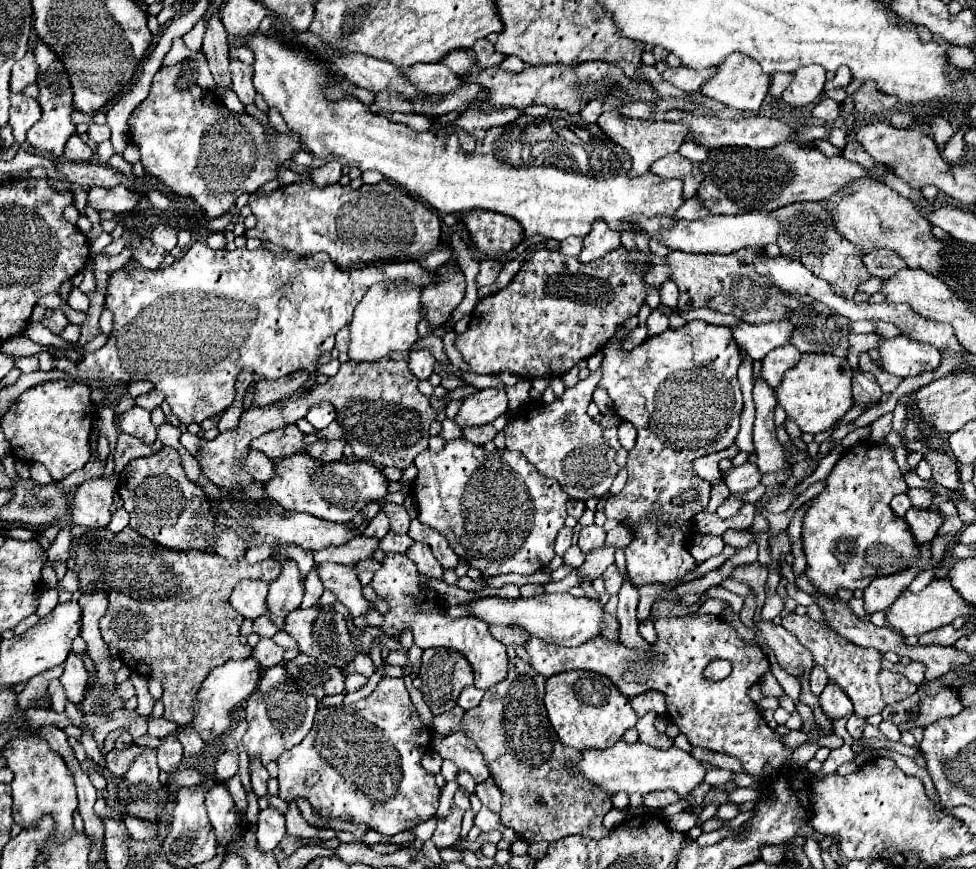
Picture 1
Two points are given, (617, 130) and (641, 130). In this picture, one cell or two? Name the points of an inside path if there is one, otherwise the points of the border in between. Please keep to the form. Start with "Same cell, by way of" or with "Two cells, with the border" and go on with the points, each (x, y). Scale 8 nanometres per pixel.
Same cell, by way of (620, 137), (635, 139)

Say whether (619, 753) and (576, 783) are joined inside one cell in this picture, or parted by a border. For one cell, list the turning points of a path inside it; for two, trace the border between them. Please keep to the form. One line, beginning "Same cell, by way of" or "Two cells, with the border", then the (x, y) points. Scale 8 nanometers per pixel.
Two cells, with the border (582, 752), (582, 758), (572, 768), (579, 770), (590, 782), (594, 783), (594, 786), (599, 786), (603, 791), (613, 795)

